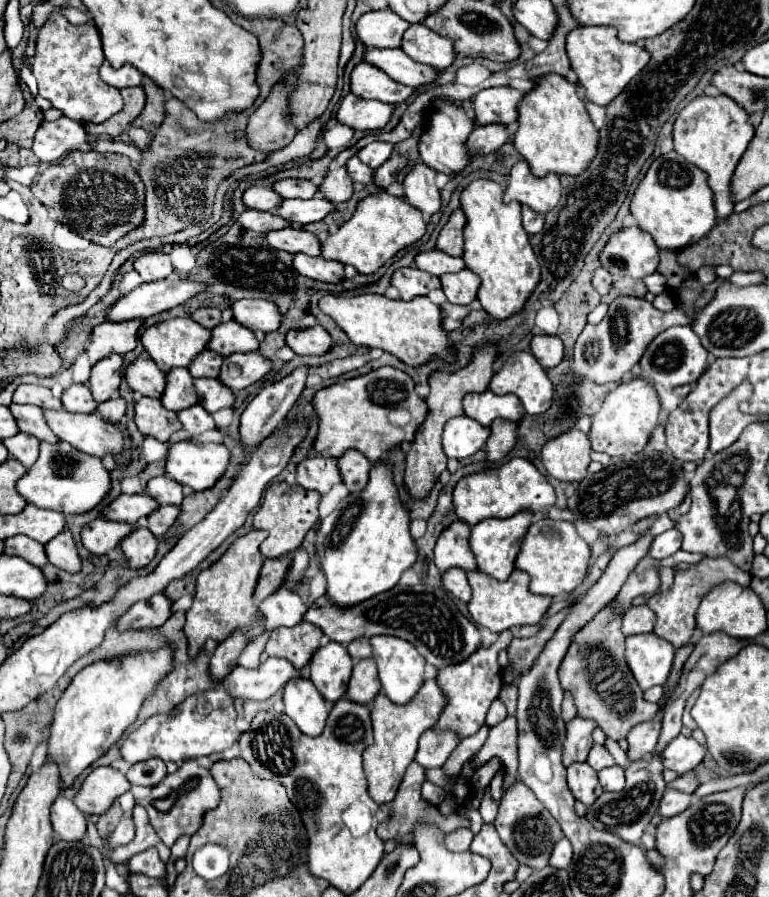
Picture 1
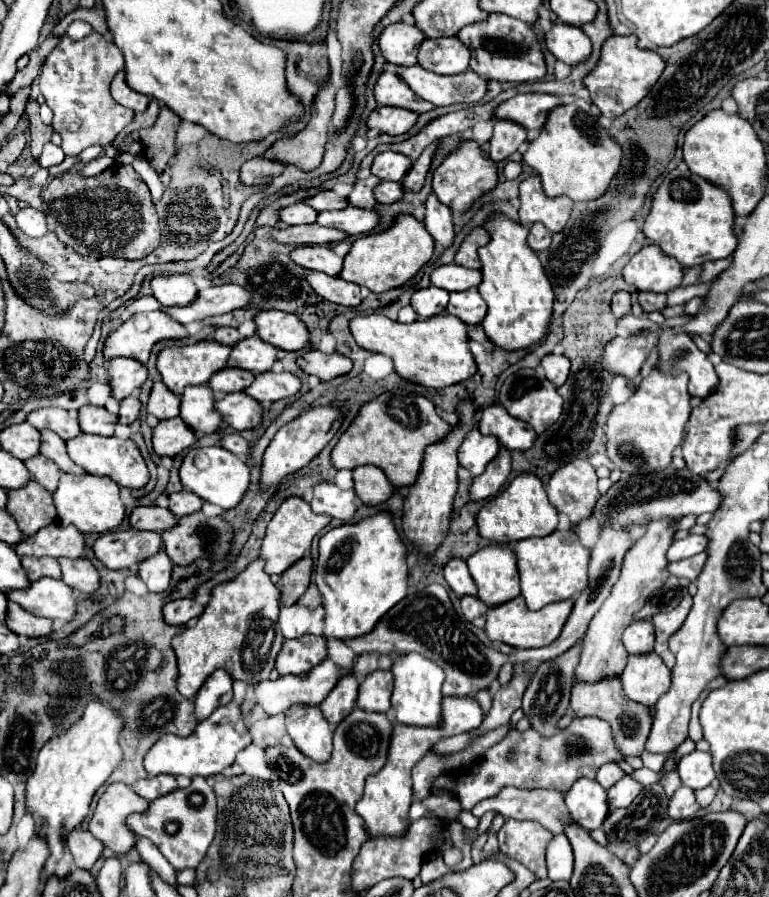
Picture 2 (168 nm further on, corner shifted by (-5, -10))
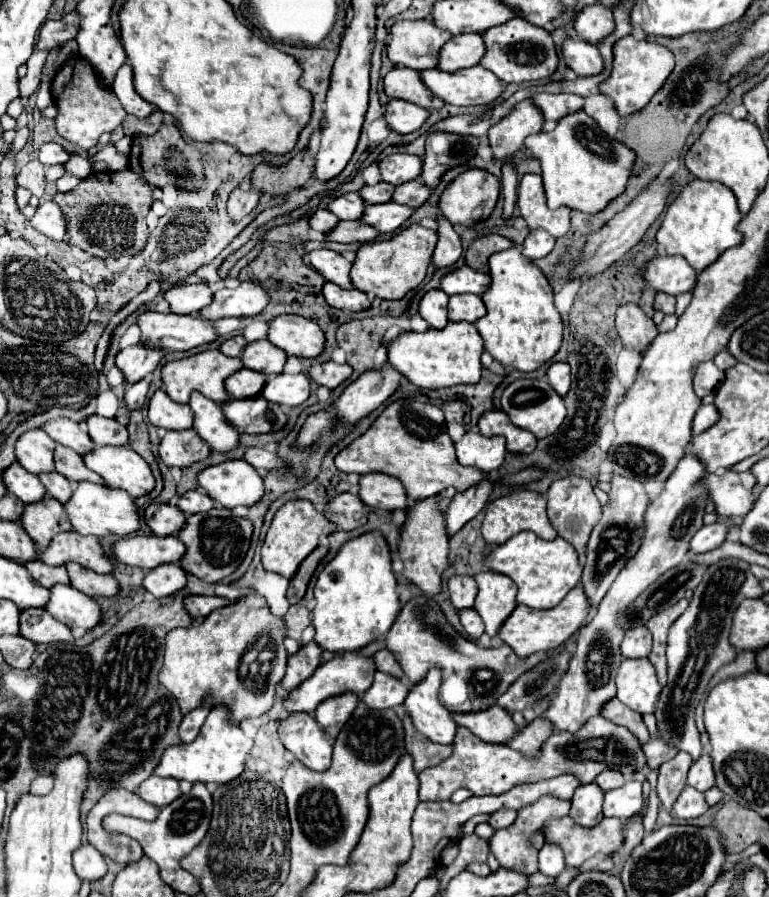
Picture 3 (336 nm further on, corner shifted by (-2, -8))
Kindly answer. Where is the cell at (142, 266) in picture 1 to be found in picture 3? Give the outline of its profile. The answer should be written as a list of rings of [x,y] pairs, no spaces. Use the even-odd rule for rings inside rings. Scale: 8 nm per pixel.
[[[205,282],[197,284],[175,284],[167,292],[163,292],[165,300],[175,314],[197,314],[201,308],[211,304],[211,290]]]

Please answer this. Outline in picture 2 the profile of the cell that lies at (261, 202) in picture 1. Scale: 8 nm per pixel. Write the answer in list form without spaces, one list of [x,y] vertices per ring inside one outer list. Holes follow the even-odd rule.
[[[304,202],[280,210],[280,220],[282,220],[286,226],[314,224],[314,222],[316,222],[316,216],[318,216],[318,212],[316,212],[314,208],[310,208],[308,204],[304,204]]]

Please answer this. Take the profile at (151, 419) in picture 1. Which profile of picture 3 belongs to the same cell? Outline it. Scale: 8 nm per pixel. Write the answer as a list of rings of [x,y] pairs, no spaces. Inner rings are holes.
[[[193,428],[189,430],[167,430],[159,444],[159,456],[167,466],[185,468],[197,460],[207,458],[209,444],[197,436]]]

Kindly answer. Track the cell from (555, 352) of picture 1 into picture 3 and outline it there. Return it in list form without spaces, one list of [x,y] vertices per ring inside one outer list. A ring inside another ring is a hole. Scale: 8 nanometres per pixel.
[[[553,362],[547,370],[547,380],[559,396],[565,396],[569,392],[569,384],[571,384],[569,364],[567,362]]]

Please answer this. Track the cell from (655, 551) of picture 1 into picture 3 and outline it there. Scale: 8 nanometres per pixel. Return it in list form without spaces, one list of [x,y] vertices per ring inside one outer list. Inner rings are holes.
[[[711,524],[711,526],[703,526],[691,540],[689,544],[689,550],[691,552],[709,552],[713,548],[717,548],[723,540],[725,540],[725,534],[727,534],[727,526],[725,524]]]

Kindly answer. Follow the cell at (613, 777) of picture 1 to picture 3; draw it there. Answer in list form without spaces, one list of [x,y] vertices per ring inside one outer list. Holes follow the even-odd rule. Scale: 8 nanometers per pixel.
[[[625,782],[621,788],[605,792],[605,804],[603,804],[603,814],[605,816],[615,816],[615,818],[631,818],[641,810],[643,804],[643,794],[641,794],[641,782]]]

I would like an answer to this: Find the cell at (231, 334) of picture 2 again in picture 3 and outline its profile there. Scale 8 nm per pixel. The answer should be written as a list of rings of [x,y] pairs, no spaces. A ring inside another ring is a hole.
[[[235,336],[235,338],[229,338],[229,340],[225,340],[223,344],[221,344],[221,352],[223,354],[227,354],[227,356],[239,356],[241,354],[241,350],[245,348],[245,338],[243,336]]]

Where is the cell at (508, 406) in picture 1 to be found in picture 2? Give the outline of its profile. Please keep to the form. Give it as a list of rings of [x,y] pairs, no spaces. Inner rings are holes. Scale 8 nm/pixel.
[[[492,404],[492,406],[486,406],[480,414],[482,414],[480,432],[496,436],[506,450],[512,452],[512,450],[532,448],[532,444],[536,440],[536,432],[530,426],[516,422],[516,418],[512,418],[504,410],[504,406]]]

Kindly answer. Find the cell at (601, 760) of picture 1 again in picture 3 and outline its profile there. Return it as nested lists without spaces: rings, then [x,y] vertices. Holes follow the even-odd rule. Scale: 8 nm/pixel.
[[[605,770],[597,776],[595,782],[601,786],[601,790],[613,790],[613,788],[619,788],[619,786],[625,784],[625,776],[621,776],[621,772]]]

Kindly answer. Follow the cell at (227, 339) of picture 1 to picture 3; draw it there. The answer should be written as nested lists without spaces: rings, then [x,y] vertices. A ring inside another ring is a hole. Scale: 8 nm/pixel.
[[[257,340],[243,348],[241,352],[243,366],[249,370],[257,370],[263,374],[279,374],[285,366],[287,354],[273,346],[269,340]]]

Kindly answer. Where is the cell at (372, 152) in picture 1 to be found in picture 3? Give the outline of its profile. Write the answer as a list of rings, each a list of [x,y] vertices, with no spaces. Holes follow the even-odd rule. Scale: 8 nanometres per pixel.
[[[391,154],[377,162],[381,180],[389,184],[403,184],[415,180],[421,174],[421,158],[413,154]]]

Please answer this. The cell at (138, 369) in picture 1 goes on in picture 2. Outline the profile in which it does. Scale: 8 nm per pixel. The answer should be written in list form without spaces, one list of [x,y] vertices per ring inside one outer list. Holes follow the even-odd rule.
[[[162,380],[154,382],[150,400],[148,400],[148,414],[156,416],[158,420],[168,420],[176,418],[180,414],[180,396],[172,394]]]

